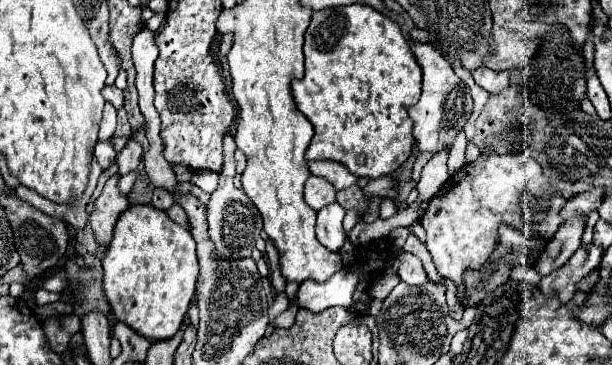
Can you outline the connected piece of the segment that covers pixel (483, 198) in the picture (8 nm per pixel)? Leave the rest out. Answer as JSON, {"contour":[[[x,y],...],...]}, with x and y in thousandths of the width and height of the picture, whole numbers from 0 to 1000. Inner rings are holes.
{"contour":[[[801,403],[768,452],[755,458],[745,479],[739,479],[725,512],[703,545],[696,584],[690,589],[686,611],[696,633],[696,682],[706,699],[706,715],[716,737],[716,748],[725,764],[735,764],[745,781],[745,819],[758,841],[758,748],[761,742],[781,742],[804,699],[804,688],[814,677],[814,622],[833,616],[859,644],[886,638],[882,649],[889,660],[899,660],[912,622],[922,611],[915,595],[915,578],[922,573],[925,545],[905,518],[905,507],[892,501],[892,485],[886,474],[886,458],[879,441],[873,441],[863,419],[840,419],[840,425],[810,425]],[[853,523],[859,523],[859,573],[850,567],[853,556]]]}

